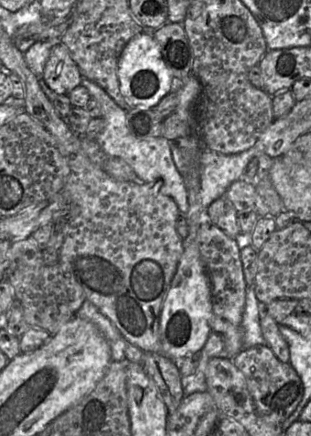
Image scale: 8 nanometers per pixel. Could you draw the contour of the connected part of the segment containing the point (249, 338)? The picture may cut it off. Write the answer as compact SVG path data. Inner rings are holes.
M254 285L247 288L241 328L242 349L266 344L260 324L260 302L256 297Z

